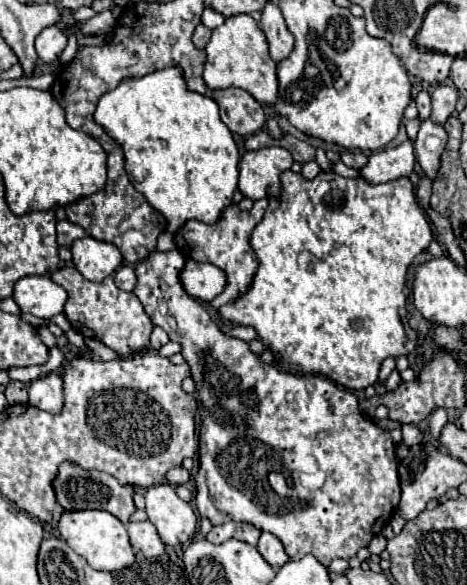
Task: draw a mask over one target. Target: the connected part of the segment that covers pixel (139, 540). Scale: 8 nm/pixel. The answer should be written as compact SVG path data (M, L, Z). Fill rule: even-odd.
M143 521L143 523L127 523L127 531L129 531L129 539L135 551L141 551L145 557L155 559L163 555L163 541L157 535L157 529L153 523Z

